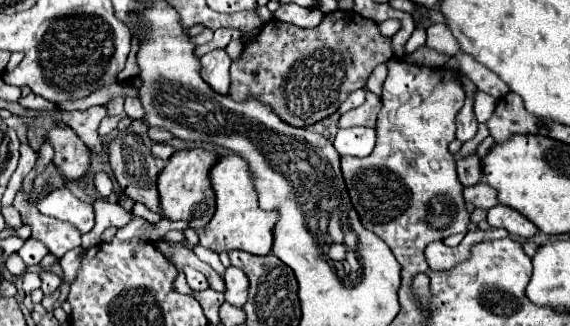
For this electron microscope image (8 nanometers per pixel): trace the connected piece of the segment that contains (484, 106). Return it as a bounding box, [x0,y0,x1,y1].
[474,91,496,123]

